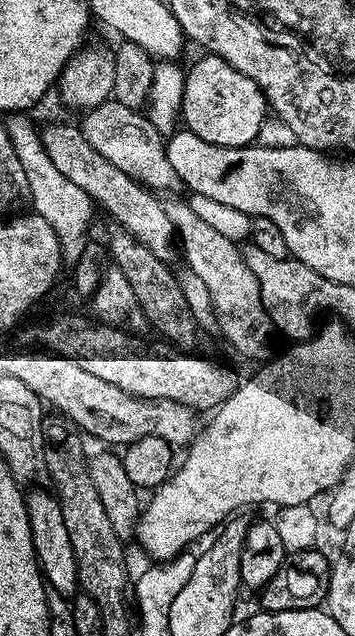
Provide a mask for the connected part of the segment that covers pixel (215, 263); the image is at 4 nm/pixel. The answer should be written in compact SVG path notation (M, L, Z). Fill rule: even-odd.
M179 197L164 202L167 217L175 227L179 247L180 250L182 247L187 263L186 268L197 277L201 277L201 280L205 281L206 288L209 289L212 309L215 311L222 337L227 338L229 346L235 347L237 354L244 355L247 359L270 360L273 355L271 352L273 324L261 301L261 289L257 285L257 277L253 277L253 271L244 261L240 246L201 219L186 200L175 198Z

